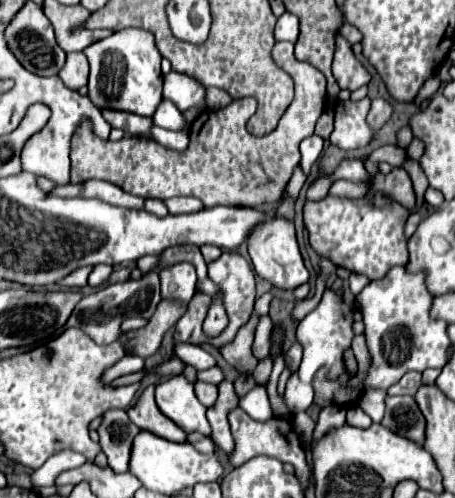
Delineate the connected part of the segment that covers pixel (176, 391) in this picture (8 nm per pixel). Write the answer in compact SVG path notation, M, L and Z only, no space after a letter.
M180 374L156 384L156 404L164 416L176 422L184 432L210 434L206 406L194 394L194 386Z

